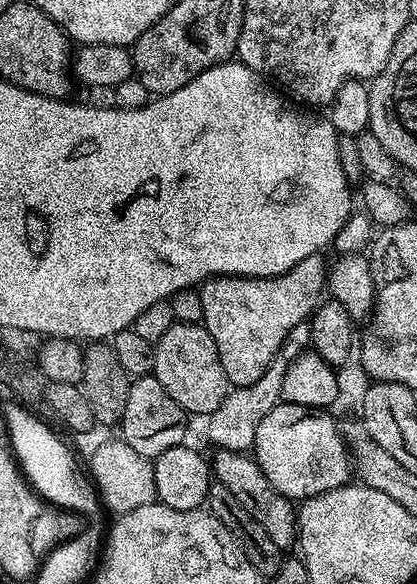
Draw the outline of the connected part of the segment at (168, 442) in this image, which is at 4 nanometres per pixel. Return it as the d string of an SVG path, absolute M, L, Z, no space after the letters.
M142 375L134 378L129 384L126 408L123 409L119 424L122 435L120 438L131 449L135 449L135 453L152 461L157 456L167 453L167 449L180 447L186 442L185 419L187 420L186 412L169 396L167 389L159 385L157 376Z

